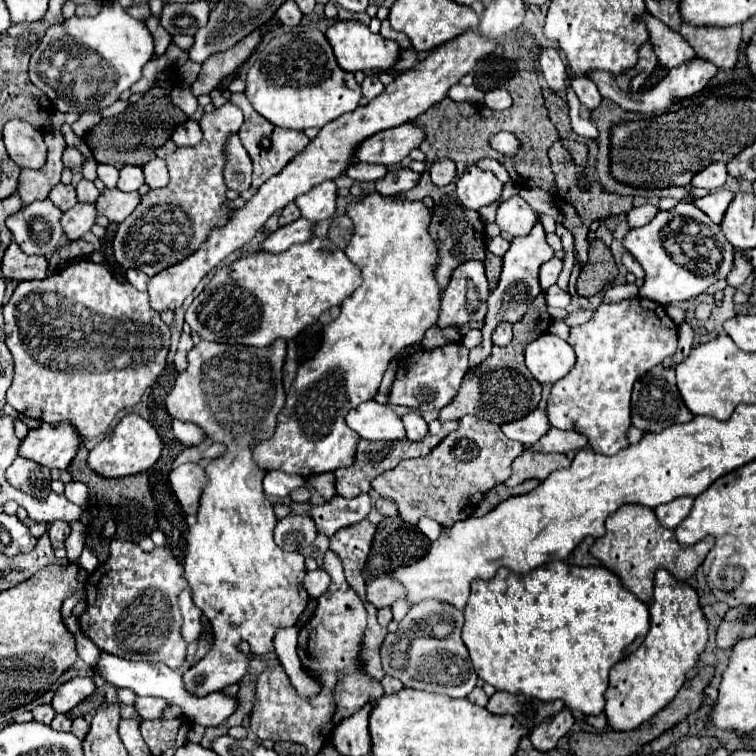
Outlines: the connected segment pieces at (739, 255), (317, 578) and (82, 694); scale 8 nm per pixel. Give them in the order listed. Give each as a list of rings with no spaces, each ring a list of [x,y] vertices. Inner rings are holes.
[[[735,249],[735,259],[733,259],[733,269],[731,269],[731,273],[727,275],[727,285],[731,285],[731,287],[739,287],[749,275],[751,275],[751,271],[753,271],[753,267],[749,265],[749,261],[745,261],[745,255],[743,255],[743,251],[739,249]]]
[[[323,569],[309,571],[309,573],[305,575],[303,585],[305,585],[305,591],[309,593],[309,597],[317,599],[317,597],[321,597],[321,593],[327,591],[327,587],[329,587],[329,575],[327,575]]]
[[[75,677],[57,689],[51,705],[57,713],[67,713],[75,705],[79,705],[85,697],[89,697],[93,691],[95,683],[91,677]]]

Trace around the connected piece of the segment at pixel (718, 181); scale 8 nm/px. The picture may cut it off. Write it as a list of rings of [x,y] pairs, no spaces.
[[[713,163],[707,165],[701,173],[697,173],[691,181],[691,187],[701,187],[701,189],[721,189],[725,185],[727,179],[727,167],[721,163]]]

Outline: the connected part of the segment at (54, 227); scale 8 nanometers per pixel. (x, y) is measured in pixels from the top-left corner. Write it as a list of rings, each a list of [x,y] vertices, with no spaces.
[[[35,201],[7,219],[13,241],[27,255],[51,255],[63,237],[61,211],[49,201]]]

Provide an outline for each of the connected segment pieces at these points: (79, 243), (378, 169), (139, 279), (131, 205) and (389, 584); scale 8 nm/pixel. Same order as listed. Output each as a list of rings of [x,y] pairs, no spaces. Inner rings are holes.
[[[77,239],[77,241],[71,241],[69,245],[59,247],[51,255],[51,259],[49,259],[49,273],[55,273],[61,263],[71,261],[71,259],[77,259],[77,257],[83,257],[83,255],[89,255],[91,251],[93,251],[93,245],[87,243],[87,241],[83,241],[83,239]]]
[[[359,163],[359,165],[353,165],[347,175],[353,179],[353,181],[361,181],[361,183],[375,183],[377,179],[385,177],[389,169],[385,165],[365,165],[365,163]]]
[[[129,269],[129,271],[127,271],[127,279],[129,279],[129,283],[131,283],[135,289],[147,291],[147,281],[149,281],[149,277],[147,277],[145,273],[141,273],[141,271],[137,271],[137,269]]]
[[[105,189],[97,199],[97,213],[105,215],[111,223],[121,223],[139,205],[141,195],[137,191],[125,193],[121,189]]]
[[[381,575],[367,583],[367,601],[373,603],[377,609],[391,607],[397,599],[405,597],[405,587],[389,575]]]

